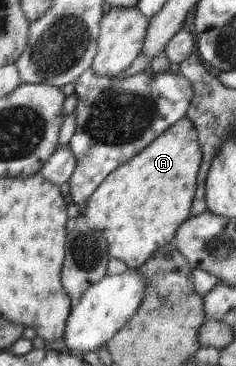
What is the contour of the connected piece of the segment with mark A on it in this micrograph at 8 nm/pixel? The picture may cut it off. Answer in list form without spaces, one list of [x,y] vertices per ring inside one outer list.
[[[184,117],[180,121],[176,121],[172,124],[160,137],[156,137],[151,144],[145,146],[145,148],[132,157],[126,164],[120,165],[118,169],[112,171],[110,175],[106,176],[106,179],[102,183],[98,184],[98,187],[94,190],[94,193],[89,197],[85,213],[85,219],[83,220],[84,225],[90,226],[92,229],[97,229],[102,232],[102,235],[108,241],[110,245],[109,256],[124,261],[129,268],[139,268],[150,256],[152,252],[155,252],[160,246],[172,243],[175,233],[178,231],[183,221],[186,221],[191,215],[191,207],[195,196],[194,191],[197,188],[197,175],[199,173],[201,164],[203,161],[203,153],[201,145],[197,140],[197,133],[194,124],[187,118]]]

